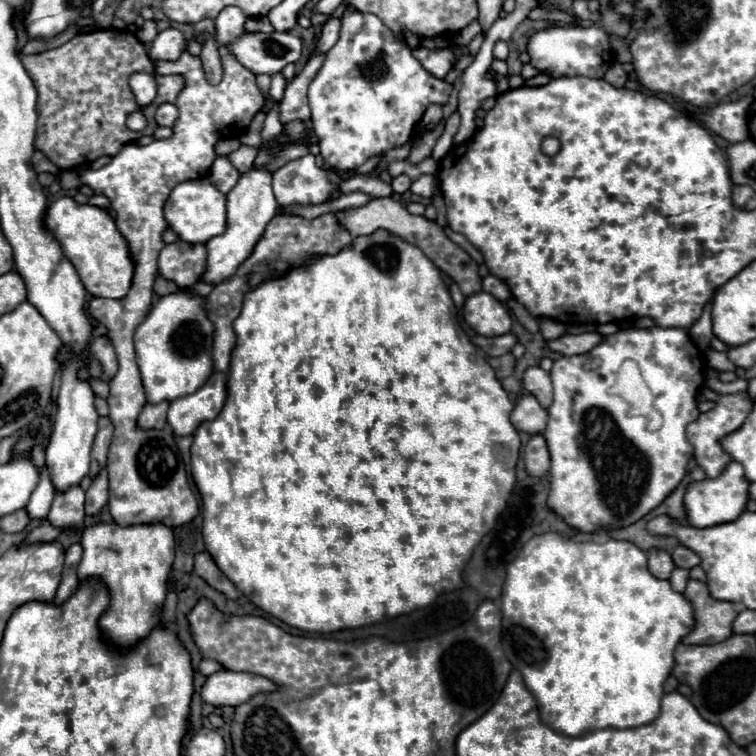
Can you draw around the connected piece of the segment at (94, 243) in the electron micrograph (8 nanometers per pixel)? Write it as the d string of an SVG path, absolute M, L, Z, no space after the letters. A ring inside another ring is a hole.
M60 197L46 207L44 215L46 229L52 231L60 243L64 255L76 265L80 279L90 295L122 299L132 283L132 259L124 237L114 225L114 219L106 209L94 205L80 205L72 197Z

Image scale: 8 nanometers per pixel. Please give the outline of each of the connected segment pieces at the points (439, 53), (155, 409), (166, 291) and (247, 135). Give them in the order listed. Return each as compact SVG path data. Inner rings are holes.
M420 47L416 51L412 51L412 55L420 61L420 65L434 77L442 79L448 75L448 71L452 69L452 51L450 49L436 49L430 51L426 47Z
M162 401L158 405L144 405L144 409L138 415L138 427L162 429L166 425L166 411L168 411L168 401Z
M156 277L156 281L154 281L154 293L158 297L164 297L164 295L170 295L170 293L176 293L176 291L180 291L180 289L172 281L162 279L162 277Z
M258 112L248 129L240 137L240 142L243 145L248 145L252 147L259 148L262 146L261 130L263 127L264 120L266 119L266 114L263 112Z

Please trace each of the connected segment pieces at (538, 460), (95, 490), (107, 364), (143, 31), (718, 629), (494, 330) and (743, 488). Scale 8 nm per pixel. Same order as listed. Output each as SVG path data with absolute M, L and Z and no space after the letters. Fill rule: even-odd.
M532 435L530 441L524 447L524 461L526 461L526 471L532 473L534 477L544 477L550 469L550 453L546 447L544 435Z
M106 469L94 479L92 487L86 491L86 515L96 515L108 501L108 473Z
M96 337L96 339L92 339L90 351L100 361L100 365L104 369L104 375L112 379L116 375L116 371L118 371L118 361L116 361L116 351L114 351L112 343L108 341L108 337Z
M146 21L137 31L136 36L141 42L152 42L158 35L155 21Z
M690 579L684 591L684 597L692 603L694 607L694 629L682 639L686 645L712 645L716 641L724 641L724 637L732 635L732 621L736 617L736 607L728 601L716 601L710 593L706 583Z
M474 293L464 303L464 319L478 333L486 337L510 333L512 319L502 303L490 293Z
M730 461L726 469L714 479L706 477L702 481L688 483L684 493L684 509L688 523L692 527L712 527L724 521L734 521L740 513L744 513L746 503L748 503L748 481L744 477L744 467L736 461Z

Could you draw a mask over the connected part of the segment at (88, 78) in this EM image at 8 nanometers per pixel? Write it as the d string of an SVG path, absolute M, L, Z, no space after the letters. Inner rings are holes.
M98 29L92 33L78 33L58 49L36 55L24 55L20 51L18 57L38 91L38 133L34 145L62 171L76 169L80 163L94 161L102 155L114 157L126 143L132 143L142 135L152 135L156 129L156 109L162 103L176 103L176 97L184 87L184 79L180 75L158 75L144 45L128 31ZM122 49L134 51L130 59L118 59L118 51ZM132 73L154 75L158 83L158 95L144 113L148 127L140 133L126 127L126 117L138 109L136 97L128 85L128 77ZM90 135L98 137L88 141Z

